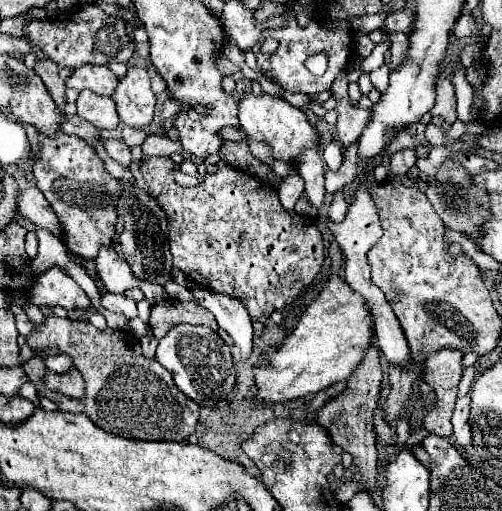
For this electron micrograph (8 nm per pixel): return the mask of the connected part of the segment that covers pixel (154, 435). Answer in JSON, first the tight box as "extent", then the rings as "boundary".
{"extent":[27,315,199,441],"boundary":[[[57,315],[47,317],[45,325],[35,327],[27,345],[31,349],[57,347],[73,359],[73,365],[83,375],[87,395],[83,399],[49,397],[61,411],[85,413],[99,429],[145,441],[185,441],[197,425],[199,405],[189,401],[173,383],[169,371],[157,361],[149,361],[141,355],[141,345],[131,331],[97,331],[91,323],[80,320],[61,319]]]}

